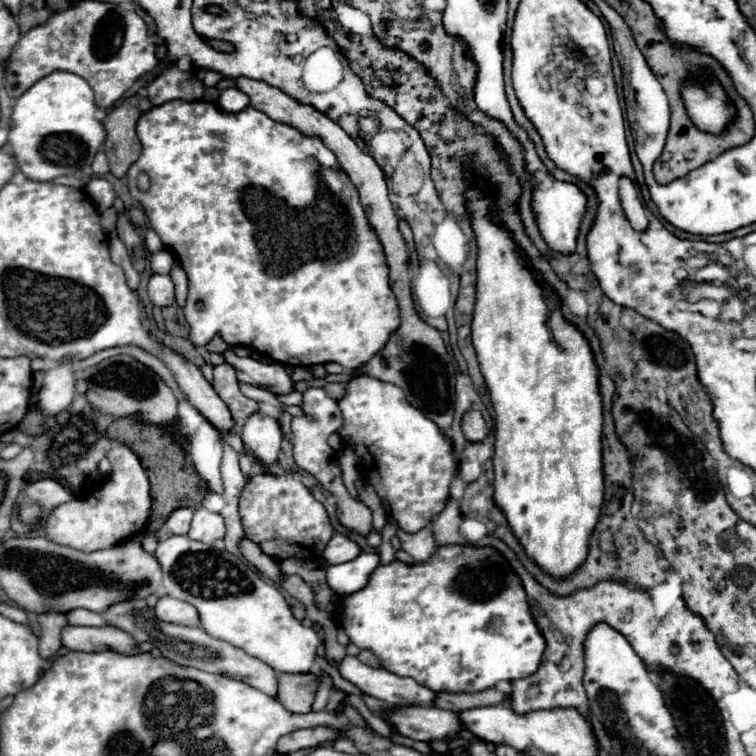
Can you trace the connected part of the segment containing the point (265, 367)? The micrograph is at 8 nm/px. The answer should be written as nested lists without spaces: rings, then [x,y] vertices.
[[[230,351],[224,353],[224,357],[234,365],[238,381],[268,389],[274,395],[288,395],[294,391],[294,383],[280,363],[260,363],[252,357],[238,357]]]

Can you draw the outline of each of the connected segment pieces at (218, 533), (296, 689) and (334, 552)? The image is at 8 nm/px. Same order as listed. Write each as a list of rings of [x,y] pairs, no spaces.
[[[204,507],[196,509],[188,537],[202,543],[214,543],[218,539],[224,539],[226,535],[226,523],[220,513],[212,513]]]
[[[280,675],[280,695],[276,697],[292,713],[310,713],[320,685],[318,675]]]
[[[336,533],[332,537],[332,543],[328,543],[328,547],[324,549],[324,561],[326,565],[338,565],[338,563],[346,563],[352,561],[360,555],[360,547],[356,541],[350,539],[350,535],[346,533]]]

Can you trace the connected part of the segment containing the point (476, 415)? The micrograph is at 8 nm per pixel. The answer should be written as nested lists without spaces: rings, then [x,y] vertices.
[[[466,411],[464,417],[462,417],[462,431],[466,435],[468,441],[482,441],[486,437],[486,423],[484,423],[484,417],[480,411]]]

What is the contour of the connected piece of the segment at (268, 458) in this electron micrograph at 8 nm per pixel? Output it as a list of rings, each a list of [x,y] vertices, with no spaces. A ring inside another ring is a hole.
[[[260,411],[252,413],[242,427],[242,441],[250,455],[254,455],[262,465],[272,465],[278,459],[282,429],[280,423]]]

